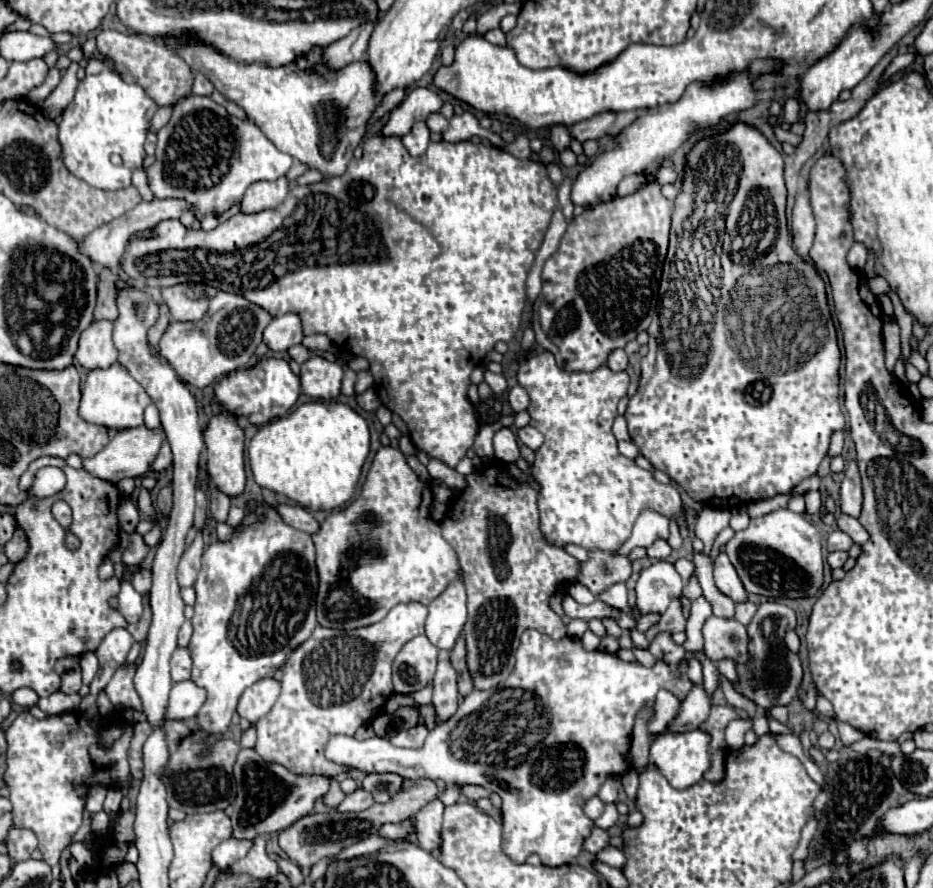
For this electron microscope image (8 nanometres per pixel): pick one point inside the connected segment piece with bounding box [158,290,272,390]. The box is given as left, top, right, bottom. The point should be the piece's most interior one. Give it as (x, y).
(224, 340)

